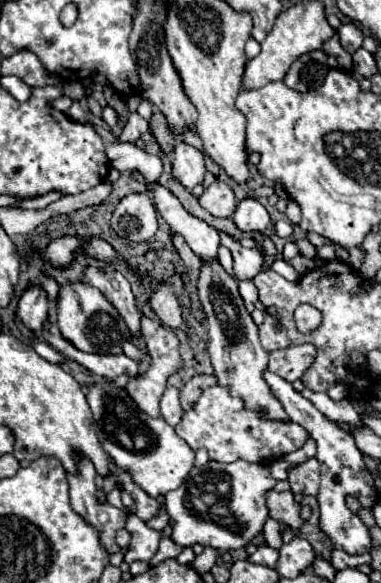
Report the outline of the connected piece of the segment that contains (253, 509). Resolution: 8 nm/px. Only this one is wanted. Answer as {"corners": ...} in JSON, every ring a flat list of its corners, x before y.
{"corners":[[210,461,204,467,194,467,184,483,170,491,164,499,166,509,174,521,170,539,180,547,202,545,218,551,232,551,246,547,260,531,268,517,264,493,274,487,268,465,234,461,216,463]]}

